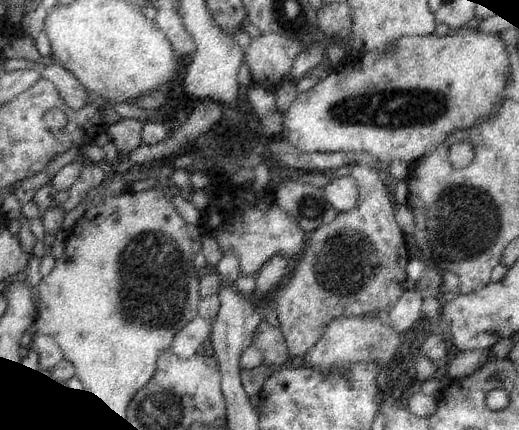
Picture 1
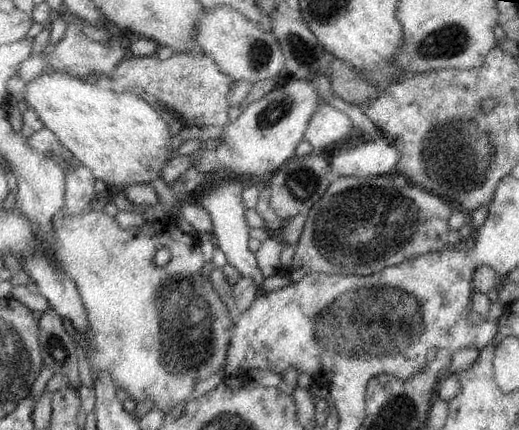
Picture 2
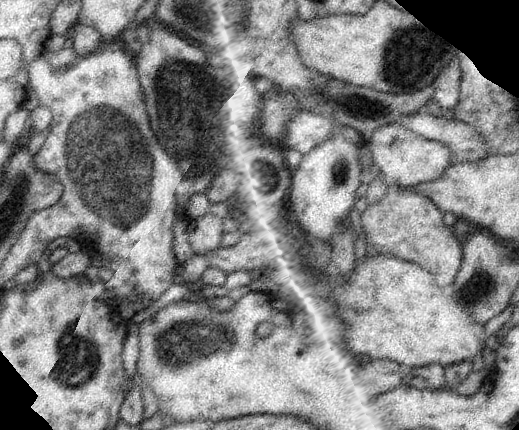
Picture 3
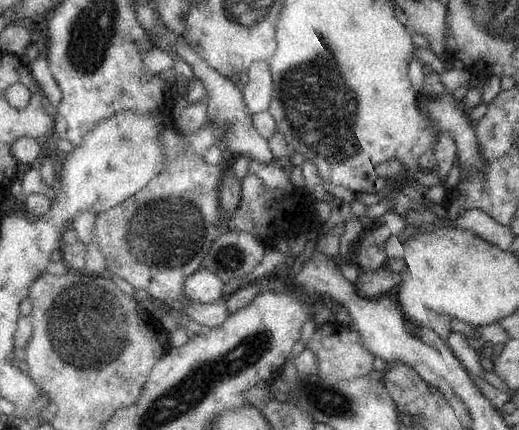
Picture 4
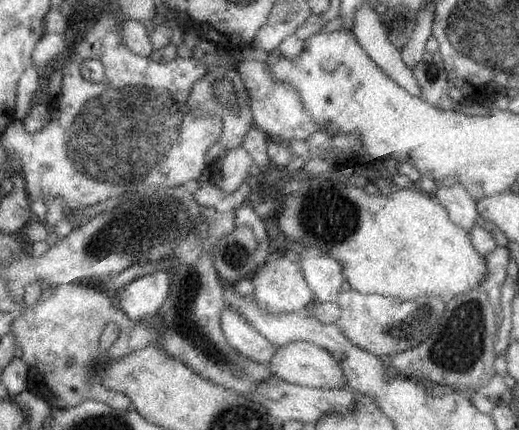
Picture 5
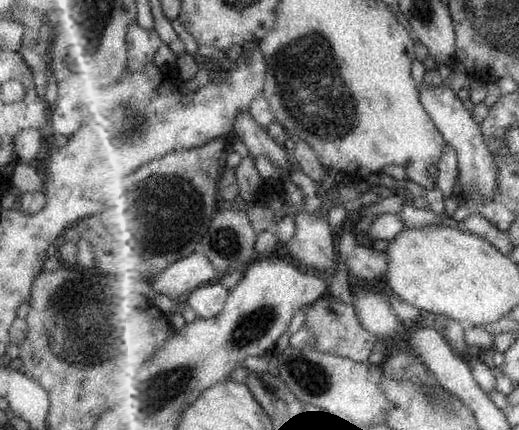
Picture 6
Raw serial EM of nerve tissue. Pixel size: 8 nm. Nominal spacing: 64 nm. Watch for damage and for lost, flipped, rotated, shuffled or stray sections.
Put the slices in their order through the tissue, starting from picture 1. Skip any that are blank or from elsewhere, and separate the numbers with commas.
1, 4, 6, 2, 3, 5

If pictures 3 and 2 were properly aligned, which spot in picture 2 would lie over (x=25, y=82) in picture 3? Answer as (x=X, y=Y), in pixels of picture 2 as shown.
(x=482, y=356)

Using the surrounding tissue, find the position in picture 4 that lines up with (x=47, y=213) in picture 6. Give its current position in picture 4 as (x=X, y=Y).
(x=49, y=216)

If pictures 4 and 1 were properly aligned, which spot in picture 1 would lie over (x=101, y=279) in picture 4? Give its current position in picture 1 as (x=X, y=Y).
(x=425, y=253)

